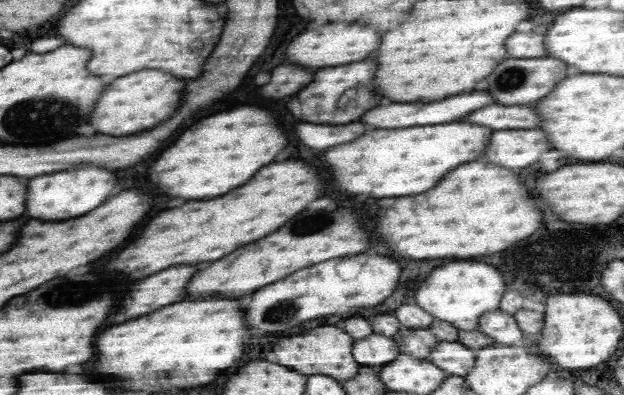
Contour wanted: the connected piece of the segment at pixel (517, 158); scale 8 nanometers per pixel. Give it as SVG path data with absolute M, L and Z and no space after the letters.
M507 129L495 131L491 149L487 149L487 163L507 165L507 169L521 169L533 165L539 155L551 151L545 133L539 129Z

